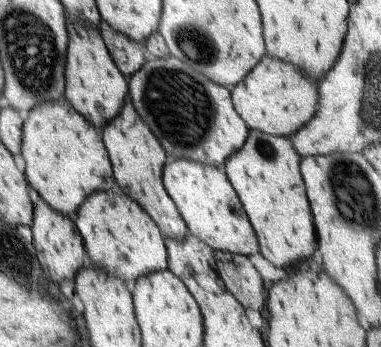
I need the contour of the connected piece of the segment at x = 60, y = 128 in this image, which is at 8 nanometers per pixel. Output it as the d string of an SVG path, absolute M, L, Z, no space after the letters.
M64 97L39 104L28 112L23 123L21 152L28 184L63 216L75 214L93 192L110 191L116 181L101 132Z

